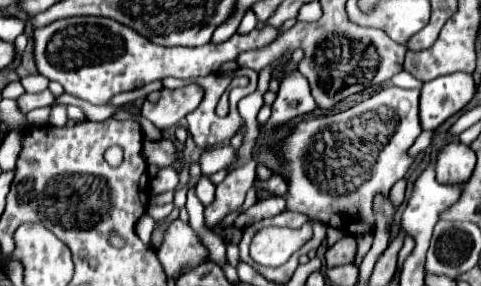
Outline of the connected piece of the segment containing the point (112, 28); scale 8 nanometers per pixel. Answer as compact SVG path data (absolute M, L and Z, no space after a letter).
M64 18L48 26L34 30L34 58L36 68L48 80L60 82L64 90L90 104L106 104L112 96L128 90L142 88L154 80L166 76L174 78L198 78L216 72L222 64L236 60L246 50L260 50L280 36L278 28L264 26L262 30L252 30L244 36L234 34L222 46L206 44L200 47L164 47L150 44L146 38L138 36L128 26L114 22L110 18Z

